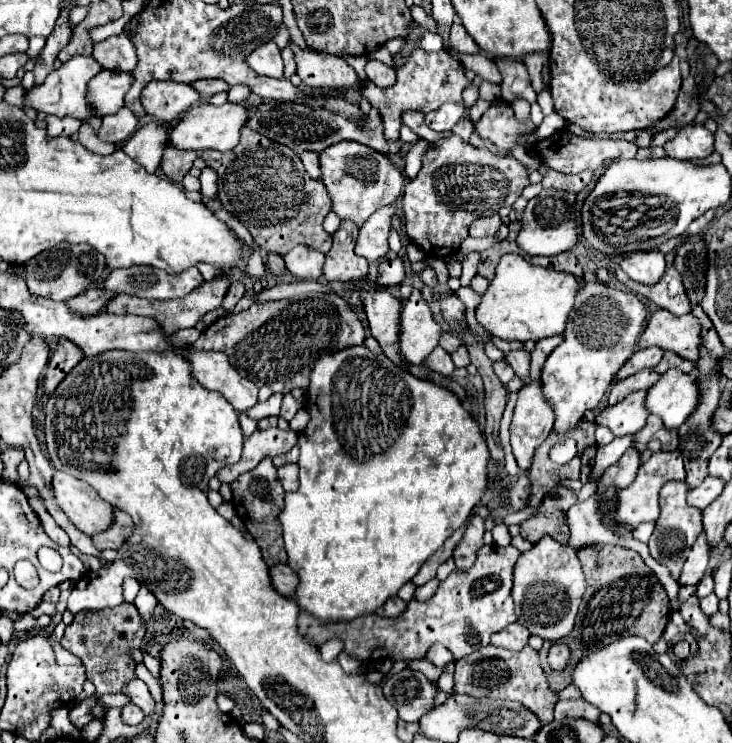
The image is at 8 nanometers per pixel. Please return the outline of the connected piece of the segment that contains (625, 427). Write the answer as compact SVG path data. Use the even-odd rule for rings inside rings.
M638 390L626 396L624 400L620 400L618 404L606 406L596 416L596 424L608 426L616 436L636 434L642 428L642 424L646 424L646 418L648 418L644 398L646 398L646 392Z

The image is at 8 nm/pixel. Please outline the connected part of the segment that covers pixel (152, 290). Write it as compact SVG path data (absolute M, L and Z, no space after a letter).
M138 266L110 272L104 288L118 294L134 294L138 298L168 300L182 298L202 284L204 278L196 268L190 268L190 272L182 272L182 276L166 276L166 272L158 272L158 268Z

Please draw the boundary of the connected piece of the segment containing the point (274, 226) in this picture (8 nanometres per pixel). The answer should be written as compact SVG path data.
M242 128L240 144L234 150L206 150L202 158L218 172L218 196L222 206L240 218L264 252L286 254L298 244L306 244L322 254L332 248L332 236L328 242L328 234L322 228L330 212L330 194L320 180L312 180L306 174L294 150L274 144L250 128Z

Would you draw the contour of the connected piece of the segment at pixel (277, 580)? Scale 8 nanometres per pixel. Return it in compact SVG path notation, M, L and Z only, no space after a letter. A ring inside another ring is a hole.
M286 564L272 566L272 568L270 568L270 574L272 574L274 588L276 588L280 594L292 598L294 590L296 590L296 586L298 586L298 574L292 572L292 568L288 568Z

